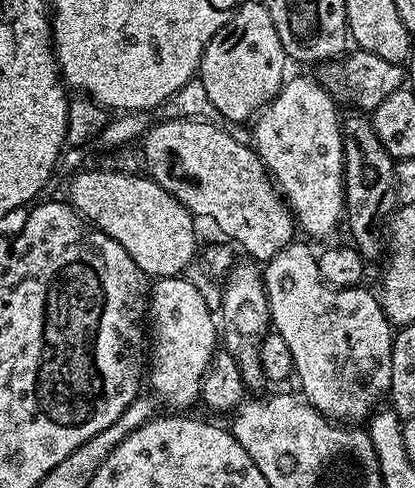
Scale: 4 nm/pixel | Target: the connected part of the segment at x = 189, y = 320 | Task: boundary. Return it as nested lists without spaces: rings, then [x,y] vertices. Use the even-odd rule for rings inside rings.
[[[188,277],[155,280],[146,315],[150,320],[150,370],[146,379],[152,382],[151,394],[161,404],[169,403],[169,408],[184,409],[180,407],[200,399],[204,375],[218,350],[217,316]]]

